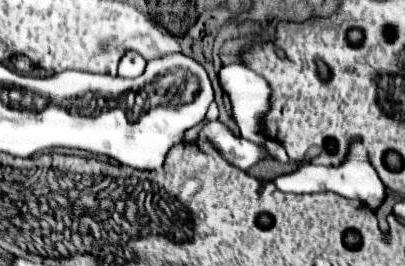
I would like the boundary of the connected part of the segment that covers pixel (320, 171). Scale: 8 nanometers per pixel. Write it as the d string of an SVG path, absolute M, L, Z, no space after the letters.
M357 138L351 142L349 152L347 152L347 160L343 160L343 164L339 166L317 166L311 163L304 164L299 170L291 172L291 174L283 174L275 178L275 186L281 192L291 192L291 194L313 194L319 192L335 192L343 198L353 198L353 200L361 200L363 204L367 204L371 210L377 210L385 198L385 184L381 182L379 174L375 172L375 168L369 162L367 156L367 148L363 146L363 142Z

